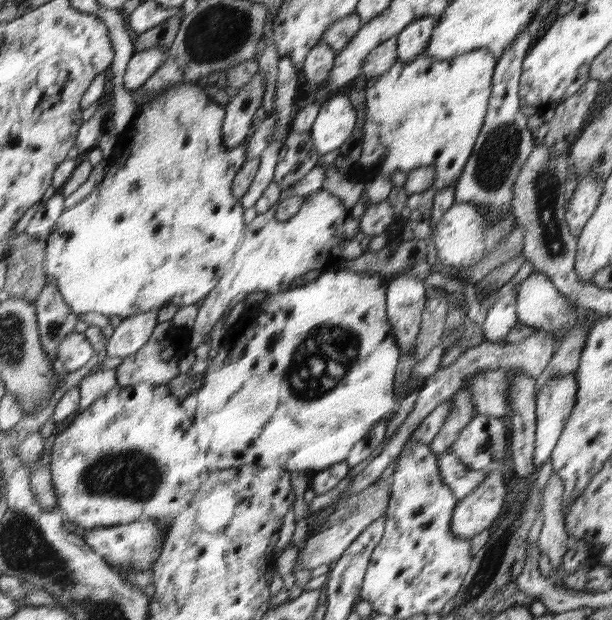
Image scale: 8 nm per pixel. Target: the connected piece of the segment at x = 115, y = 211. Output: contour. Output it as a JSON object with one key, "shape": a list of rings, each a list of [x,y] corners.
{"shape":[[[201,82],[171,86],[156,99],[149,100],[138,106],[137,116],[133,120],[136,135],[134,135],[132,145],[129,144],[128,146],[130,157],[124,161],[124,165],[120,169],[107,173],[104,176],[104,181],[96,185],[94,191],[78,203],[76,207],[62,212],[45,242],[45,256],[42,262],[45,265],[45,274],[47,275],[46,284],[54,282],[58,286],[64,301],[76,315],[96,312],[108,317],[110,315],[118,315],[122,318],[127,318],[159,309],[164,303],[172,304],[174,299],[180,299],[180,301],[176,301],[176,305],[184,305],[186,307],[196,303],[198,299],[206,298],[215,289],[226,273],[235,251],[242,245],[243,231],[247,227],[244,224],[244,209],[240,205],[239,200],[234,198],[231,193],[233,179],[247,160],[247,143],[245,140],[244,143],[233,148],[226,147],[222,143],[224,119],[226,119],[226,105],[211,98],[204,91]]]}

